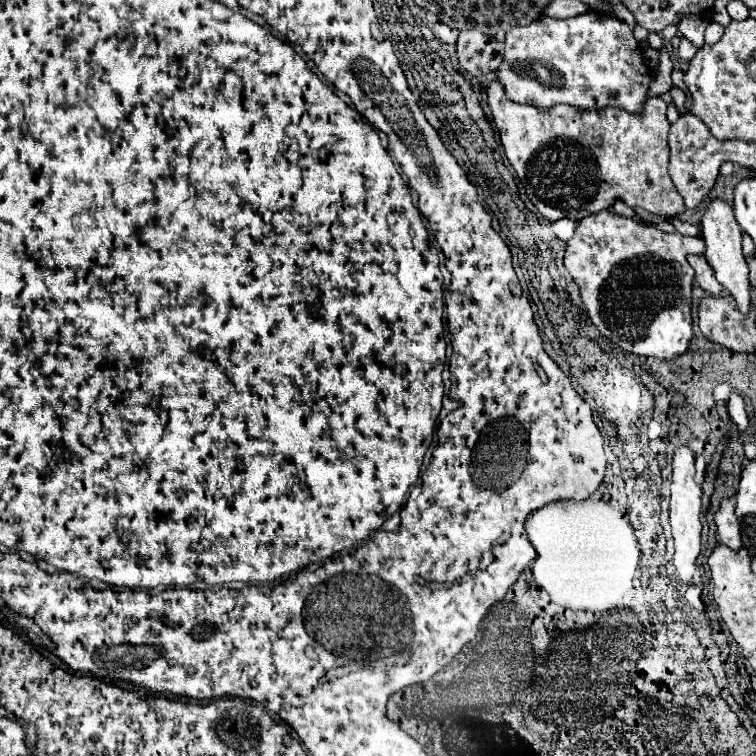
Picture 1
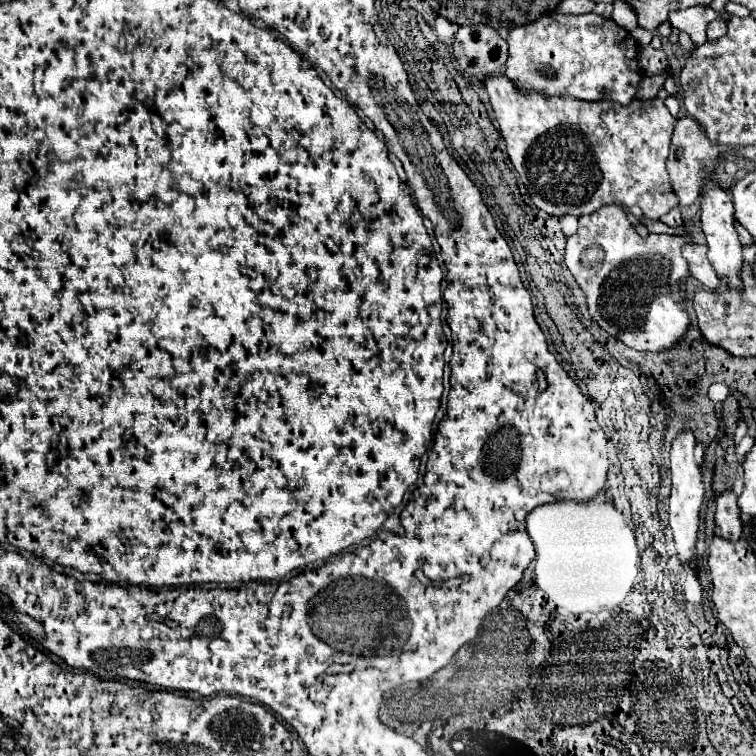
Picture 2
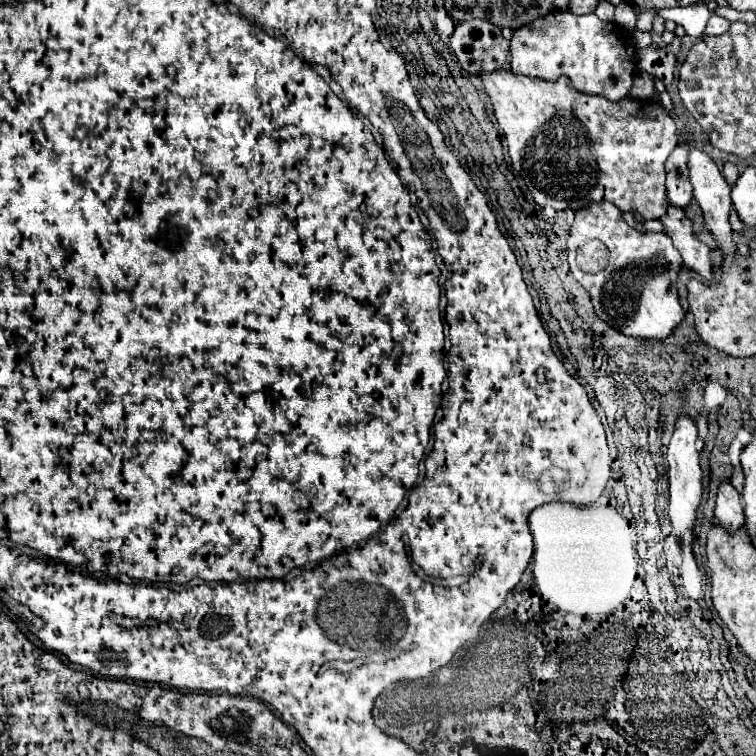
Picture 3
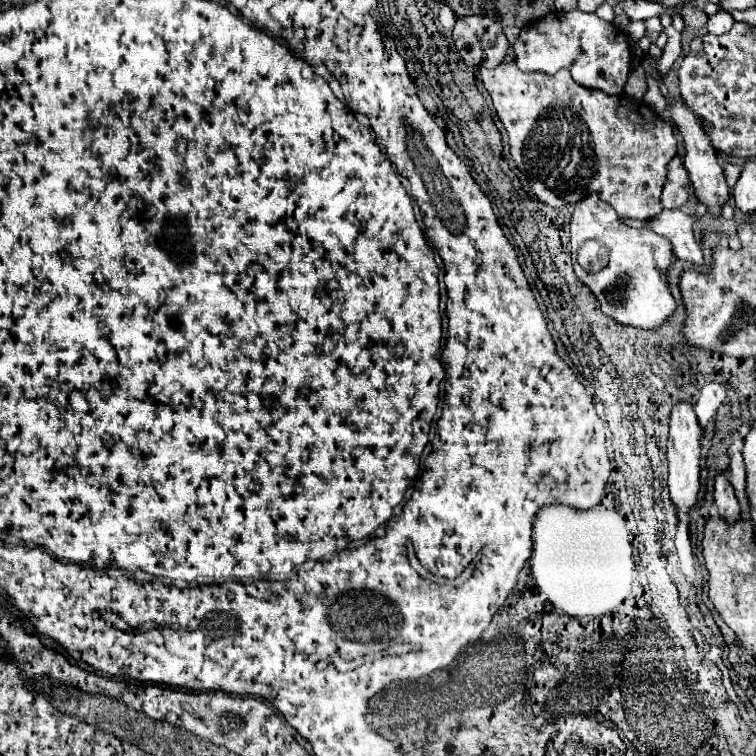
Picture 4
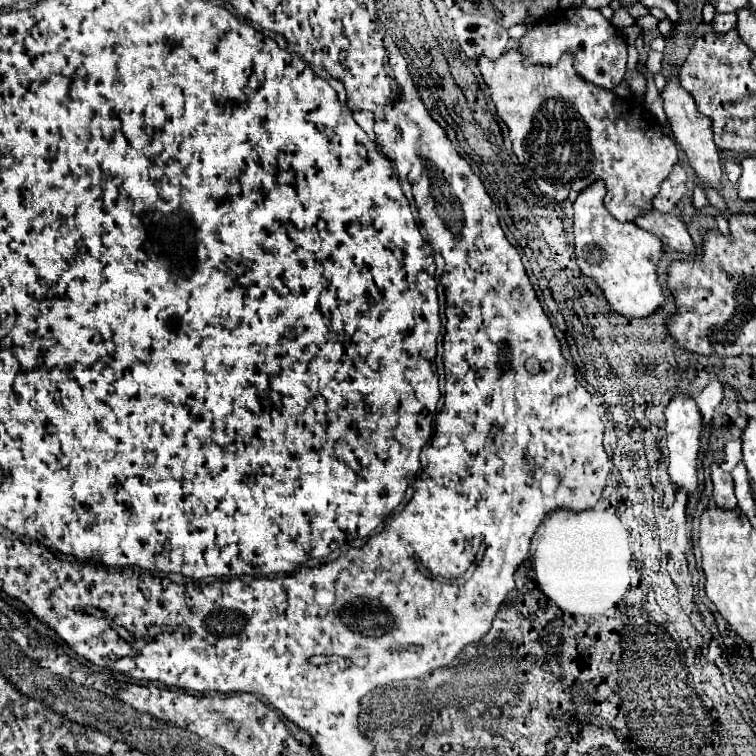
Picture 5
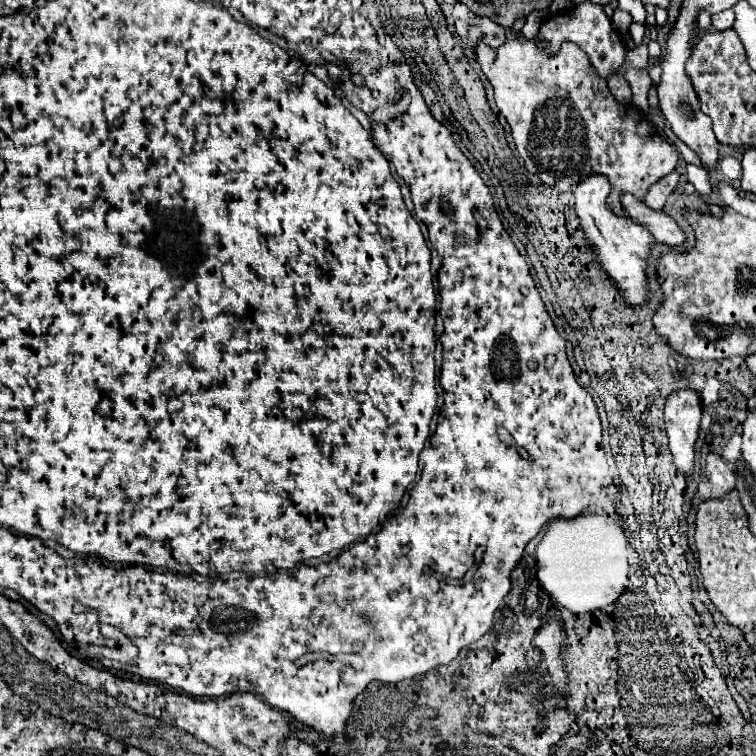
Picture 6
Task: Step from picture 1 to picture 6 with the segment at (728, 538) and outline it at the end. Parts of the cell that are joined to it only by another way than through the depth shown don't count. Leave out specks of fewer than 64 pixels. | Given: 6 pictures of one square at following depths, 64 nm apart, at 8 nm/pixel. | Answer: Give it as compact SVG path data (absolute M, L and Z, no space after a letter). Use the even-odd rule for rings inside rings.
M708 454L706 458L706 478L712 484L712 498L722 498L736 486L736 474L728 468L726 460L718 454Z

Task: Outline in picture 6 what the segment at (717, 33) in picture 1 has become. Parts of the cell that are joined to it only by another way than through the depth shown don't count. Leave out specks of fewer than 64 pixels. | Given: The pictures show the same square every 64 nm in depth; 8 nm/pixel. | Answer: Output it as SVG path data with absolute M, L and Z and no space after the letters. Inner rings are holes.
M724 10L724 12L712 16L712 26L716 30L728 30L728 28L732 28L732 24L734 24L734 12L732 10Z

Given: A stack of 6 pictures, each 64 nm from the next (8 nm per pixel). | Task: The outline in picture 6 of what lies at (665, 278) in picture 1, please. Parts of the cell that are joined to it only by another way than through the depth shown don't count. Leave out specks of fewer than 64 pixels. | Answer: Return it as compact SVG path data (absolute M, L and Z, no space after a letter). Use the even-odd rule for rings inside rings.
M590 174L588 178L580 180L580 186L574 186L574 196L576 196L576 214L580 218L580 226L586 234L586 238L594 244L598 252L598 260L602 262L604 270L610 274L612 280L622 290L622 296L630 306L640 306L646 302L646 256L648 250L654 242L648 230L644 226L634 224L630 218L620 218L618 214L612 214L608 210L608 194L610 194L610 182L608 178L600 174Z

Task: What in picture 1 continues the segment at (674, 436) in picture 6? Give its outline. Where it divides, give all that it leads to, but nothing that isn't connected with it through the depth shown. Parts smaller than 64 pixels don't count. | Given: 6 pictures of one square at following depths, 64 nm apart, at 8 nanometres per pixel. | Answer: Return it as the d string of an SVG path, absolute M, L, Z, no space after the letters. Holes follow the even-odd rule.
M682 444L676 448L674 458L672 458L672 498L670 498L670 526L672 526L672 536L674 536L674 566L680 574L680 578L690 584L692 576L696 572L696 558L700 554L700 506L702 506L702 488L694 482L694 454L688 444Z

